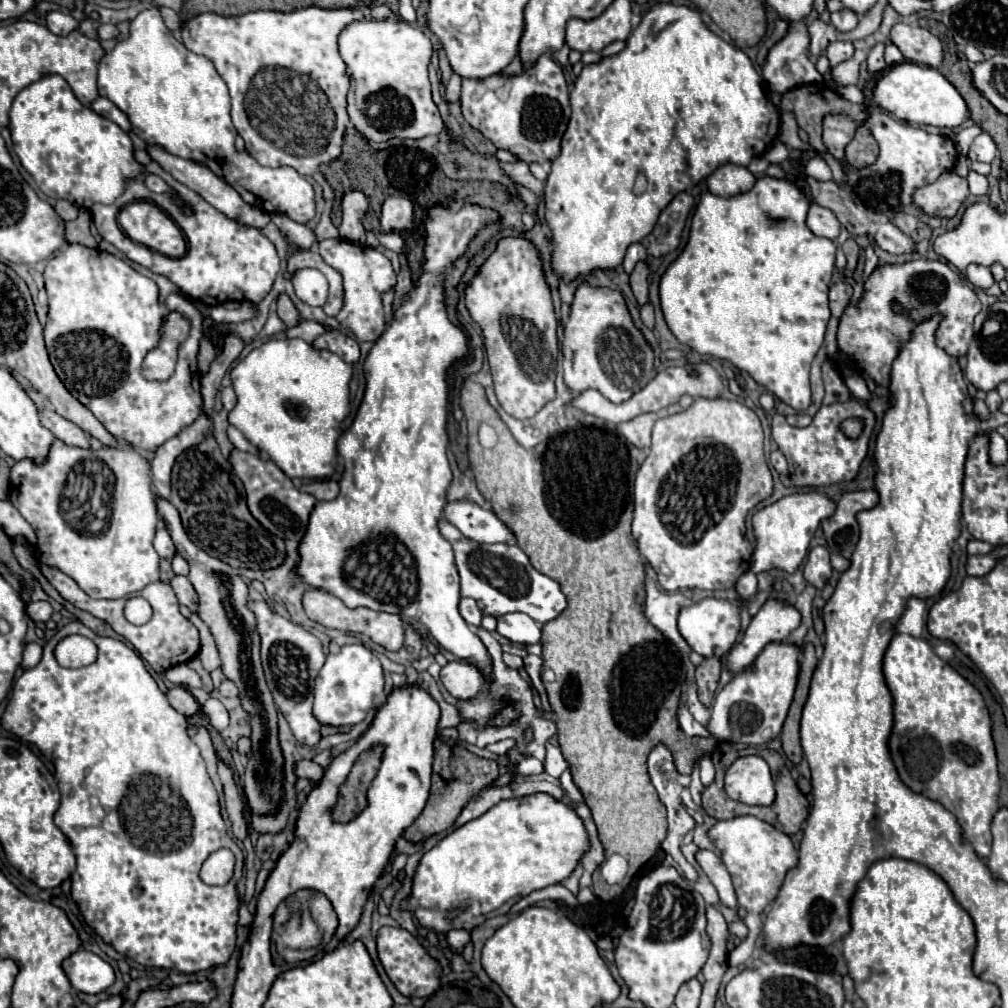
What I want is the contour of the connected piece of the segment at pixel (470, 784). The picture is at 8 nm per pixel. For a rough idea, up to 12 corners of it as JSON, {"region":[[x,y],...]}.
{"region":[[436,740],[432,792],[404,832],[448,830],[498,776],[496,762]]}

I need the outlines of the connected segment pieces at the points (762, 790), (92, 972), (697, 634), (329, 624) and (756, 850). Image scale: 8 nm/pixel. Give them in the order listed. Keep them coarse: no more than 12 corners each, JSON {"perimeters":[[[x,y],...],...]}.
{"perimeters":[[[744,756],[726,770],[732,800],[768,806],[776,795],[768,764]],[[78,950],[62,968],[78,992],[98,994],[114,984],[108,962]],[[706,598],[684,608],[690,648],[722,658],[740,632],[740,608]],[[308,590],[308,618],[366,634],[394,652],[404,646],[400,614],[348,608],[338,596]],[[754,816],[710,830],[746,908],[750,936],[730,952],[746,964],[762,912],[798,864],[788,834]]]}

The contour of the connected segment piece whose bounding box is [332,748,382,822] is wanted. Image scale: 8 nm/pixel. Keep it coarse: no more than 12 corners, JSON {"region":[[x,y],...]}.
{"region":[[382,748],[358,758],[340,788],[334,820],[348,822],[366,806]]}

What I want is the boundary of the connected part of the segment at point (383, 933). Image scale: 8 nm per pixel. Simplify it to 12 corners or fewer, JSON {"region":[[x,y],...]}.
{"region":[[404,928],[378,930],[378,958],[398,992],[428,998],[440,962]]}

